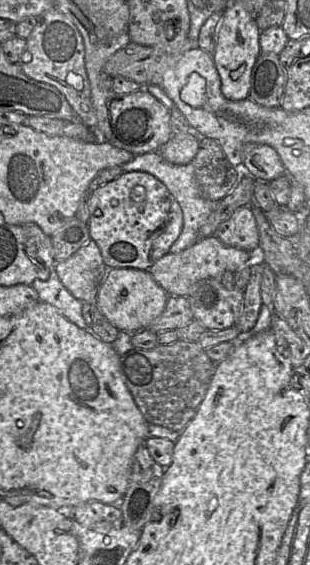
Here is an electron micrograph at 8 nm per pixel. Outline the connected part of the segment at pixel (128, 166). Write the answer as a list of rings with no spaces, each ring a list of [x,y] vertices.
[[[158,151],[135,156],[131,161],[121,165],[124,172],[139,171],[147,172],[159,179],[175,197],[183,213],[183,227],[177,240],[170,247],[169,253],[179,253],[196,243],[199,237],[199,230],[207,220],[214,204],[217,202],[204,198],[199,190],[194,166],[192,163],[175,165],[165,161]]]

